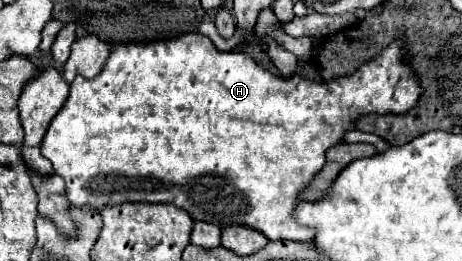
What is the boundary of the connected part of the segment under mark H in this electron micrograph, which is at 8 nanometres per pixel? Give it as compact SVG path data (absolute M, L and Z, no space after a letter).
M185 32L185 34L169 38L169 40L157 40L157 42L147 42L147 44L135 44L135 42L123 44L121 42L111 50L103 70L95 78L87 80L87 78L79 76L73 80L69 98L65 100L63 108L57 112L57 116L49 124L49 130L41 142L41 152L53 164L55 174L59 174L65 180L65 196L67 196L71 206L77 206L77 208L93 206L97 210L103 206L115 206L115 204L125 204L125 202L157 202L157 204L169 202L169 204L175 204L175 206L187 210L187 214L193 220L205 220L205 222L217 224L221 228L231 226L231 224L243 224L243 226L257 228L269 240L307 242L313 238L311 234L315 234L315 232L311 228L299 226L293 220L291 212L293 212L293 206L299 202L297 200L299 190L323 168L325 150L343 142L343 134L347 130L355 128L355 120L361 114L369 114L369 112L403 114L417 104L421 88L419 88L417 80L411 76L409 66L403 64L403 58L399 52L401 52L401 42L395 42L391 46L387 46L383 52L379 52L371 62L365 62L355 74L343 76L339 80L329 80L329 82L317 84L317 82L305 80L301 76L293 76L291 80L285 80L273 72L263 70L249 54L221 52L201 32Z

